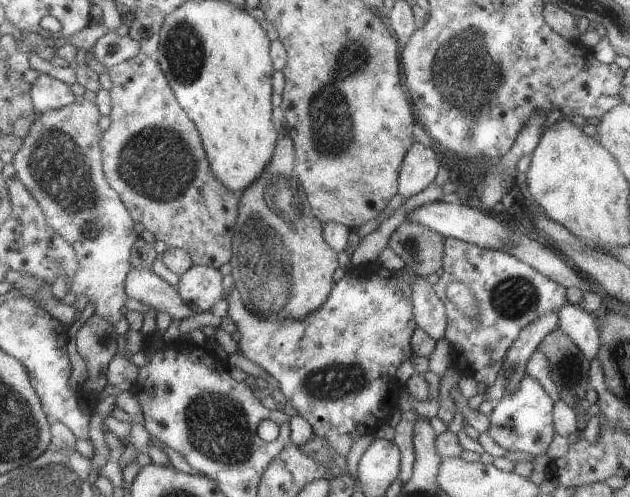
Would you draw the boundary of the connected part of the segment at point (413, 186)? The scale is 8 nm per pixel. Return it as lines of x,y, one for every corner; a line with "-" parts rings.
416,140
406,154
399,173
399,193
405,197
418,195
430,183
442,180
442,165
436,147
428,147

